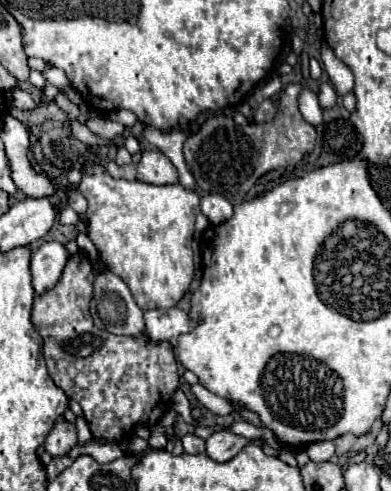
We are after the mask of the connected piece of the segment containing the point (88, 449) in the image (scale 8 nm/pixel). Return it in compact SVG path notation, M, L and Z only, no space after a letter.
M89 441L87 445L83 445L83 447L73 447L69 453L67 453L69 457L73 457L73 459L77 459L77 457L81 457L81 455L91 455L95 461L99 461L99 463L111 463L111 461L115 461L115 459L119 459L119 457L123 457L125 453L119 449L119 445L115 445L115 443L107 443L107 445L99 445L99 443L95 443L95 441Z

